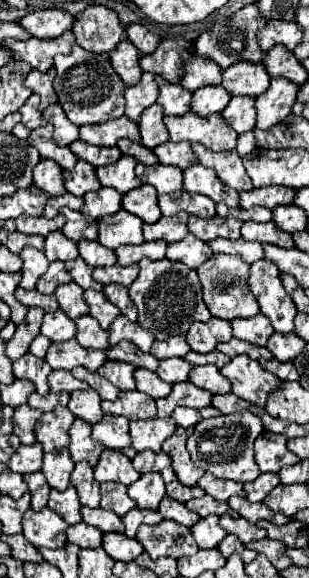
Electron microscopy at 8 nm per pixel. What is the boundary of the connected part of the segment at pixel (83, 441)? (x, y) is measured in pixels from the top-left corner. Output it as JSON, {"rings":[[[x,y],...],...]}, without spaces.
{"rings":[[[75,419],[75,423],[71,425],[71,445],[69,445],[71,459],[75,463],[87,461],[91,467],[95,467],[103,449],[105,445],[93,441],[91,437],[91,425],[81,419]]]}

